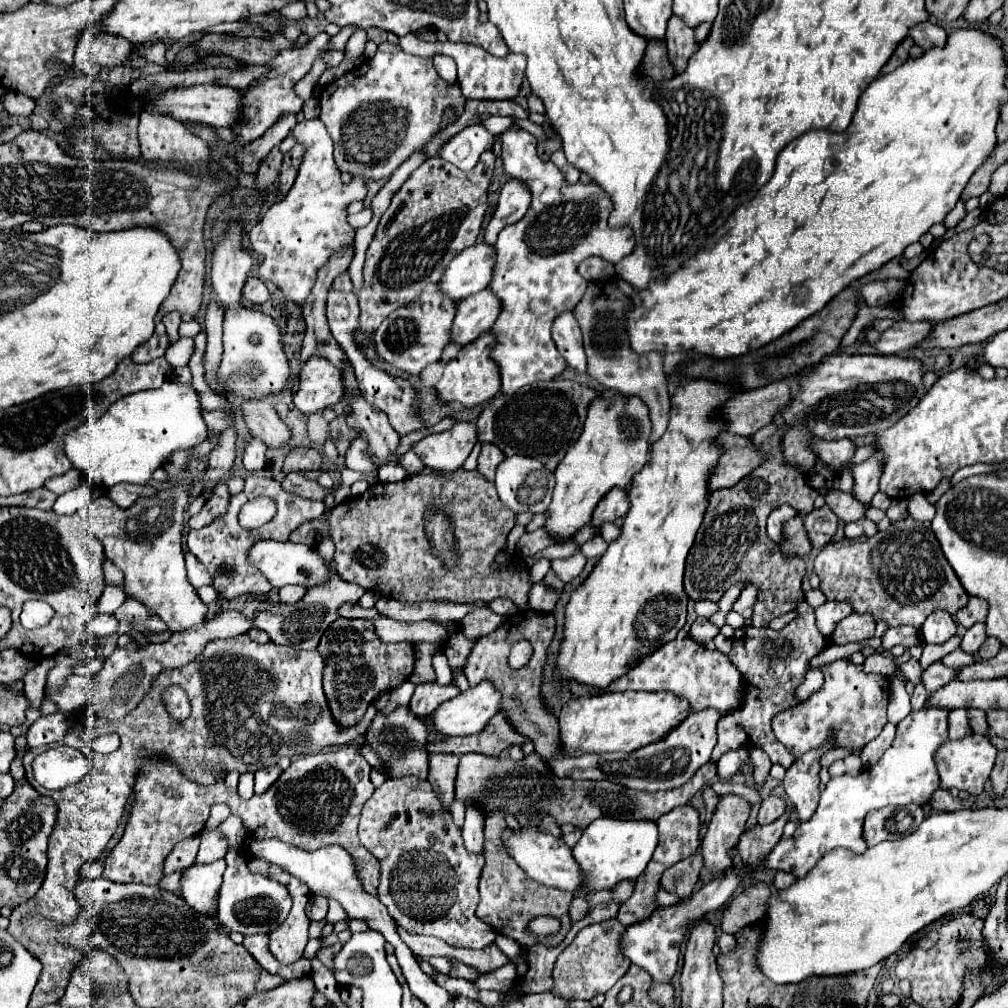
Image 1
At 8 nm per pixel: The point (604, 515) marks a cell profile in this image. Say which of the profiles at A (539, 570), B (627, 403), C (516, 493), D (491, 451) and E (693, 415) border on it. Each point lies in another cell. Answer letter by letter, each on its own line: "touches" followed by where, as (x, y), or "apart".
A: apart
B: touches (602, 499)
C: apart
D: apart
E: touches (628, 507)

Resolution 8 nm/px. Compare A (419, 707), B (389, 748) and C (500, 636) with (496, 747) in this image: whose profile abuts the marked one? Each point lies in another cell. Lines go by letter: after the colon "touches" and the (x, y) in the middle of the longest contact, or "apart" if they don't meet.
A: apart
B: touches (424, 747)
C: touches (512, 727)

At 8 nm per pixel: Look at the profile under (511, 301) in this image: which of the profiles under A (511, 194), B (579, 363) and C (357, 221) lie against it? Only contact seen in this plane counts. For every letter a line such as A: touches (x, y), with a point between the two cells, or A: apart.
A: touches (524, 213)
B: touches (554, 341)
C: apart

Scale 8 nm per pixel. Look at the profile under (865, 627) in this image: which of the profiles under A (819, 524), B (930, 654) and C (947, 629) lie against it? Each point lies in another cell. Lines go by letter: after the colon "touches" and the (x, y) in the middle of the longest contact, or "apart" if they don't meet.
A: apart
B: apart
C: apart

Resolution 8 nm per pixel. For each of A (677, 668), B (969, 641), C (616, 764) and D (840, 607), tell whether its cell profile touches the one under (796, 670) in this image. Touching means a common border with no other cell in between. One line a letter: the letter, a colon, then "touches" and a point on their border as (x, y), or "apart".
A: touches (742, 687)
B: apart
C: touches (716, 738)
D: touches (816, 626)

